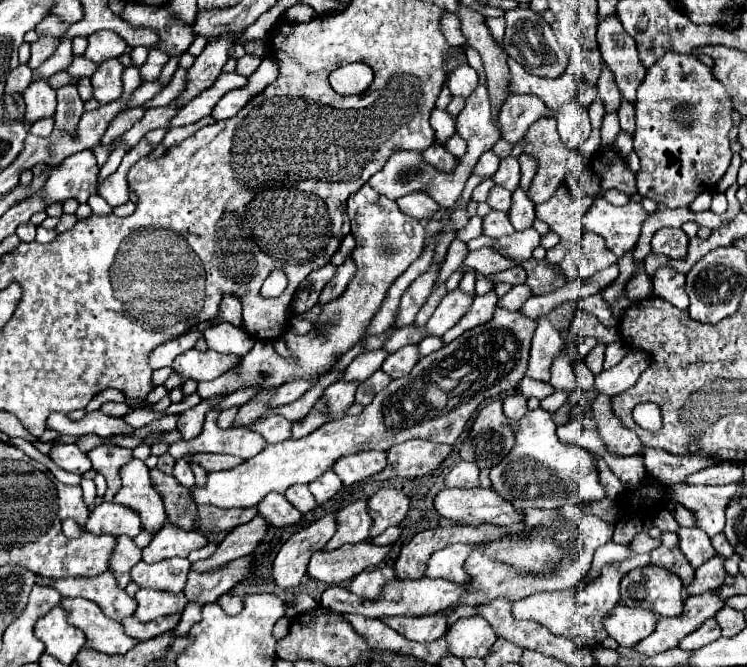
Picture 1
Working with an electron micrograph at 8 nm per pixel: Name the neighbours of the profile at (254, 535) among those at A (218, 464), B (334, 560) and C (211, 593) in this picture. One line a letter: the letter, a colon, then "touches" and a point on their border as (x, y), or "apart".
A: apart
B: apart
C: touches (221, 566)

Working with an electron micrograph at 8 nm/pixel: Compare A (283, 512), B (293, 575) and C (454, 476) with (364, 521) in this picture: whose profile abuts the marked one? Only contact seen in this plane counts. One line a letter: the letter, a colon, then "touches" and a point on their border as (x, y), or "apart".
A: apart
B: touches (334, 533)
C: apart

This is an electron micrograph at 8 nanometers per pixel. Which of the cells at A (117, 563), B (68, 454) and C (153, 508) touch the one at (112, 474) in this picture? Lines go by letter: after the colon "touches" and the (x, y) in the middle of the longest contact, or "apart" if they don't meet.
A: apart
B: touches (90, 461)
C: touches (120, 477)

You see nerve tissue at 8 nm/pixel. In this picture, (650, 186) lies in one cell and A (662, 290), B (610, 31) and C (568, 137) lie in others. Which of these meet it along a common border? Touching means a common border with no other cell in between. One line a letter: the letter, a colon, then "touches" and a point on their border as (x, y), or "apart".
A: apart
B: touches (638, 85)
C: apart

